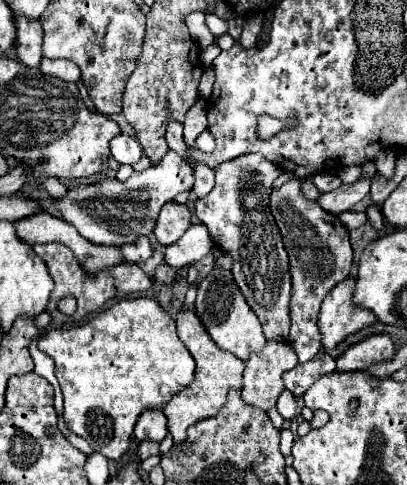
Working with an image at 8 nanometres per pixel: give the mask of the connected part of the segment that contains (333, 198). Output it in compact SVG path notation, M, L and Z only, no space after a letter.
M360 179L352 185L340 185L330 193L322 193L318 197L318 203L324 211L340 215L342 211L350 211L362 197L368 195L368 191L370 191L370 179Z

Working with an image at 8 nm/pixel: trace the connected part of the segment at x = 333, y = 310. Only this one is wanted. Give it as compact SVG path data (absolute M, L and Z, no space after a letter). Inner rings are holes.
M350 277L344 283L338 283L326 297L318 315L318 329L322 335L322 349L330 351L342 343L348 335L358 333L364 327L370 327L376 317L372 311L352 307L352 287L356 279Z

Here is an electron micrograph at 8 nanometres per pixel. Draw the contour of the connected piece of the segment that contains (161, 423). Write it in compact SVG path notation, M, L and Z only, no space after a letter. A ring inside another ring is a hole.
M144 411L144 415L138 417L136 421L136 427L134 427L134 439L140 443L140 441L164 441L164 437L168 435L168 429L166 429L166 419L160 411Z

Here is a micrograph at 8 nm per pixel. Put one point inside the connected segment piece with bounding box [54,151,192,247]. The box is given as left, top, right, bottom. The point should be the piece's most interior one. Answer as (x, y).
(111, 213)

